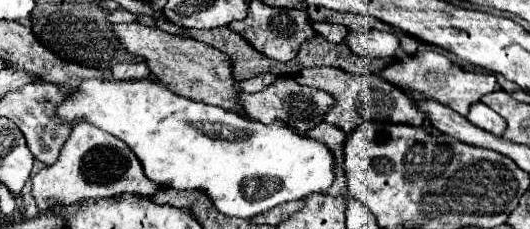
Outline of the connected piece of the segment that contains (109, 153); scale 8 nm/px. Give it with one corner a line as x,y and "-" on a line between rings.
83,121
73,125
71,137
63,145
57,163
41,169
37,175
33,175
31,181
39,211
45,211
49,201
69,205
87,197
99,199
121,195
125,191
139,195
155,195
159,191
159,187
155,187
155,183
149,183
147,175
143,175
143,165
127,147
127,143
121,143
121,139
113,139
113,135
107,135
107,131
99,131
99,127
91,127
91,123

